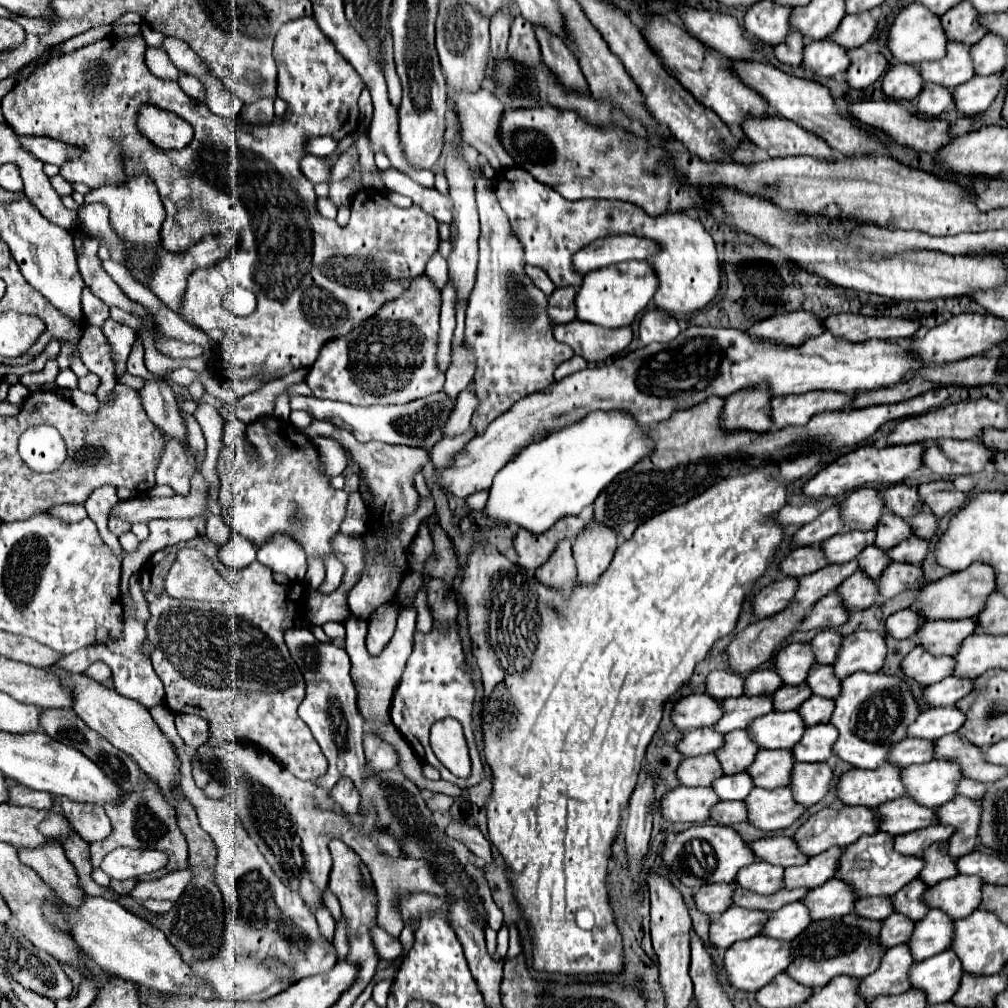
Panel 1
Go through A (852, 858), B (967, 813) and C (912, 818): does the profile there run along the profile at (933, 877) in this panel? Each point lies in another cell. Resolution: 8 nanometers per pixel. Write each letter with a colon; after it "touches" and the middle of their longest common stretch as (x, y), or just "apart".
A: touches (923, 867)
B: touches (949, 853)
C: apart

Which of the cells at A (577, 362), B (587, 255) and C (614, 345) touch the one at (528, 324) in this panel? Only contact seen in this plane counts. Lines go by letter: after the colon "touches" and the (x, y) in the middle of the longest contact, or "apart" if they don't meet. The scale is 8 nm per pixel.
A: touches (560, 365)
B: apart
C: touches (561, 341)

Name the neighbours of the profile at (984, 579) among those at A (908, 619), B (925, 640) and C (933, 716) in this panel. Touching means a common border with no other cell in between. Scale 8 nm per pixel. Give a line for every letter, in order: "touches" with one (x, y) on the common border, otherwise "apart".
A: touches (917, 612)
B: touches (948, 619)
C: apart

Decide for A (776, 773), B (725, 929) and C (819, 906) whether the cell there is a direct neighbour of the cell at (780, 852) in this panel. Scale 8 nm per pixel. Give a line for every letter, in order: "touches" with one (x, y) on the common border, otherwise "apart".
A: apart
B: apart
C: apart

